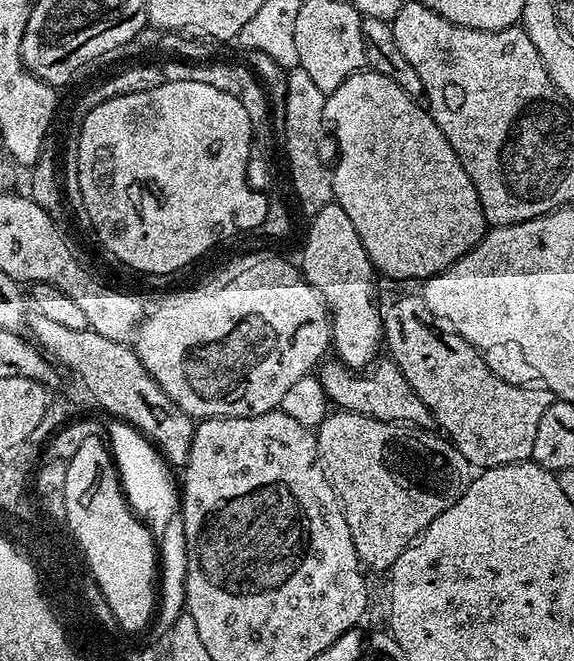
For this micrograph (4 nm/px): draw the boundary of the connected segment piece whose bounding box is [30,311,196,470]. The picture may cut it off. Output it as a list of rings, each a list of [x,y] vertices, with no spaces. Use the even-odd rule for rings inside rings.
[[[38,311],[31,313],[30,332],[31,328],[35,343],[53,361],[65,364],[76,374],[84,383],[85,390],[92,395],[93,402],[102,411],[109,412],[109,417],[122,420],[143,436],[147,436],[173,469],[183,469],[184,463],[190,458],[190,442],[194,442],[196,424],[193,417],[179,408],[166,394],[166,390],[158,386],[158,382],[154,382],[146,366],[142,366],[135,347],[122,340],[102,338],[102,334],[89,327],[70,330]]]

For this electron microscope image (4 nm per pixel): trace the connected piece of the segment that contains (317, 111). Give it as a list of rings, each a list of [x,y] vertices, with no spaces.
[[[299,66],[288,72],[288,81],[286,82],[286,134],[282,137],[284,144],[284,156],[288,159],[288,176],[292,179],[292,192],[296,195],[296,200],[300,203],[300,208],[305,212],[308,218],[318,214],[322,206],[333,203],[332,195],[332,174],[329,165],[324,165],[324,160],[320,157],[320,135],[326,132],[326,109],[324,107],[325,93],[318,90],[310,74],[302,70]]]

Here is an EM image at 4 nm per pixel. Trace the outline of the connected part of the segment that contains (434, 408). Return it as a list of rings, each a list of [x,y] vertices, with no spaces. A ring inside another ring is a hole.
[[[423,295],[404,296],[401,300],[394,301],[389,308],[385,307],[383,309],[382,319],[384,322],[383,343],[386,345],[386,352],[388,348],[387,355],[396,363],[398,370],[406,378],[406,382],[410,382],[410,386],[414,386],[414,394],[418,394],[418,398],[422,398],[422,402],[426,402],[435,427],[439,429],[447,439],[452,441],[452,445],[459,450],[462,454],[462,458],[466,458],[466,462],[472,464],[473,469],[483,470],[486,468],[506,466],[507,464],[522,464],[531,457],[532,451],[534,450],[534,437],[538,434],[538,422],[542,422],[542,414],[546,414],[546,410],[550,410],[550,406],[554,403],[554,397],[550,389],[543,386],[521,386],[519,383],[511,384],[502,378],[498,378],[498,374],[494,374],[494,370],[490,370],[490,366],[485,362],[482,353],[480,353],[473,344],[466,342],[451,330],[444,331],[444,333],[439,332],[439,330],[435,328],[437,325],[433,323],[434,317],[426,306]]]

